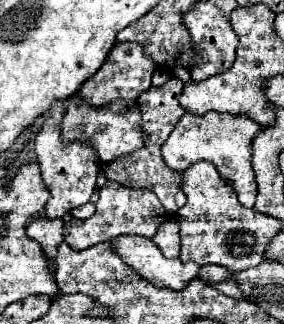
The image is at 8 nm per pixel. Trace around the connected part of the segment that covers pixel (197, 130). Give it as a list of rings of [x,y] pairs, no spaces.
[[[215,110],[205,112],[201,116],[193,116],[187,112],[177,122],[175,130],[169,134],[165,144],[161,146],[161,154],[169,164],[169,168],[177,172],[187,170],[189,166],[201,160],[211,162],[221,174],[221,178],[225,182],[231,182],[231,186],[239,196],[239,202],[247,208],[253,208],[257,188],[255,188],[255,176],[251,168],[251,146],[253,146],[253,136],[257,136],[257,132],[261,132],[261,126],[247,116],[233,116]]]

